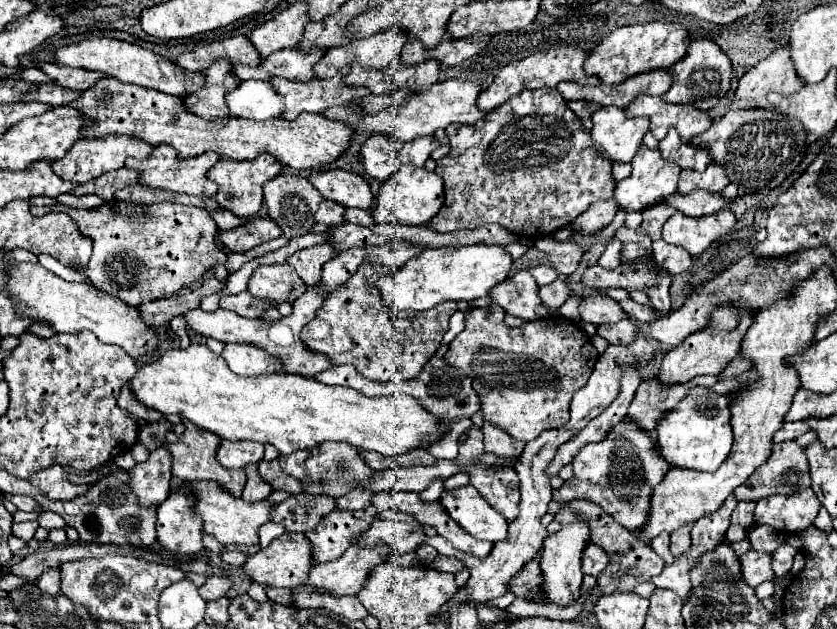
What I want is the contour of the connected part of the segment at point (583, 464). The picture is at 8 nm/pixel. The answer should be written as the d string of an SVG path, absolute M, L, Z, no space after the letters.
M626 415L618 421L606 439L598 443L584 445L574 457L574 477L564 481L560 489L552 491L552 501L548 505L548 513L556 513L562 505L568 505L574 499L588 499L604 509L616 523L626 527L632 533L640 533L650 517L650 499L652 489L662 481L668 473L670 465L660 457L658 449L654 449L652 431L640 429Z

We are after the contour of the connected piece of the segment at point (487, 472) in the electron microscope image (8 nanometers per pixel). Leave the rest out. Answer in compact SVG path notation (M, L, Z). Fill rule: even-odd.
M512 465L506 467L470 467L470 485L474 485L482 497L508 521L518 513L520 501L519 478Z

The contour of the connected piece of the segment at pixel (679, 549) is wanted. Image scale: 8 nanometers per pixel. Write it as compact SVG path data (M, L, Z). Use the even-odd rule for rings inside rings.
M684 525L680 527L678 531L672 533L672 541L670 541L670 551L674 557L682 555L682 553L688 553L692 549L692 543L690 543L690 525Z

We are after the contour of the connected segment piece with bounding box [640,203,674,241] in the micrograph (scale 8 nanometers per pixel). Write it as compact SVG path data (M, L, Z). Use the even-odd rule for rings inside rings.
M658 203L658 205L642 211L642 225L640 227L648 233L648 237L652 241L656 241L656 239L660 239L660 229L668 221L670 215L674 215L674 209L670 209L670 205L666 205L666 203Z

